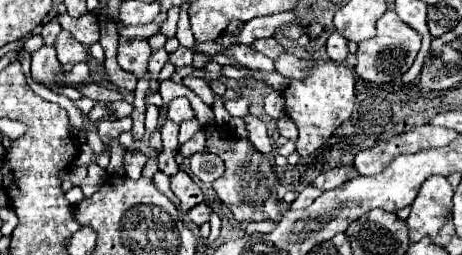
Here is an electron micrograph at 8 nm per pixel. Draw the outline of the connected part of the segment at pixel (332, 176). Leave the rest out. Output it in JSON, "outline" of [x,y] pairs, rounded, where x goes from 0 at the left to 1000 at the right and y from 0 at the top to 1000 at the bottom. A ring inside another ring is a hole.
{"outline":[[[742,647],[742,655],[721,655],[712,671],[699,671],[682,710],[673,710],[669,725],[686,733],[686,741],[721,741],[729,725],[738,725],[742,710],[760,702],[773,686],[773,663],[768,655],[755,655],[755,647]]]}

